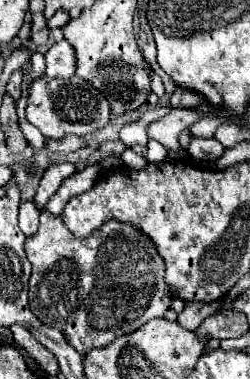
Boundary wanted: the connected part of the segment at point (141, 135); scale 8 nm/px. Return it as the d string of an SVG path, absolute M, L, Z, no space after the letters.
M150 108L146 110L138 120L126 124L122 130L120 130L120 140L126 144L126 146L134 146L134 144L146 144L149 141L148 126L156 120L160 120L170 108Z

